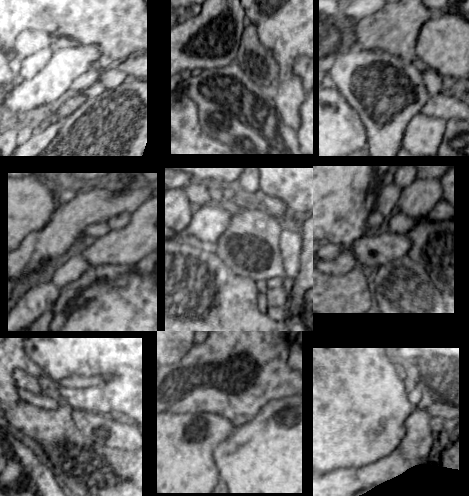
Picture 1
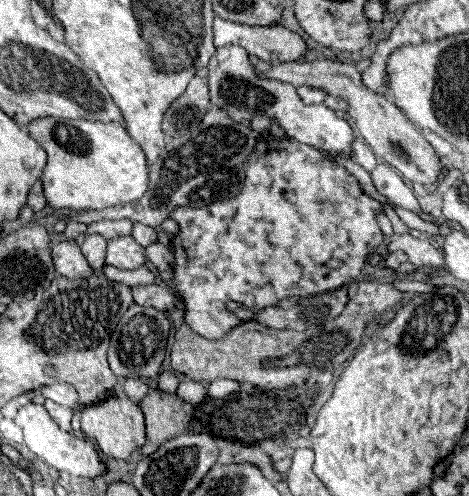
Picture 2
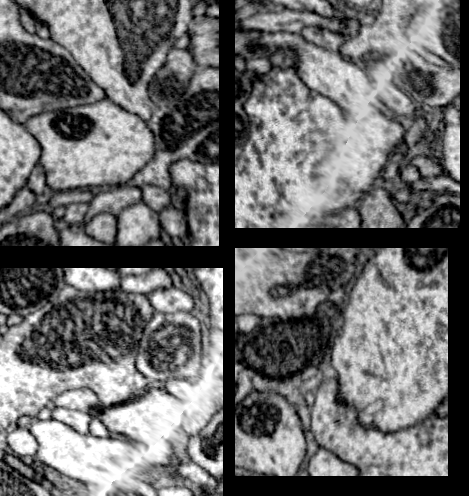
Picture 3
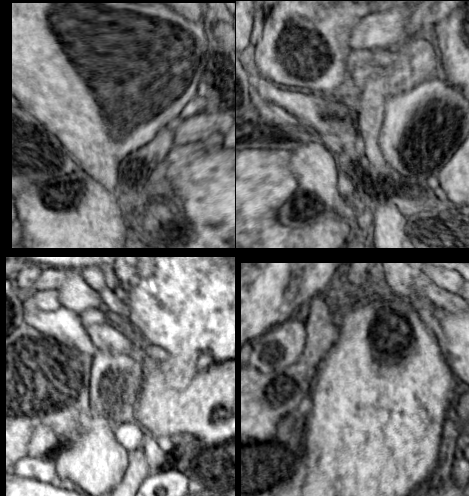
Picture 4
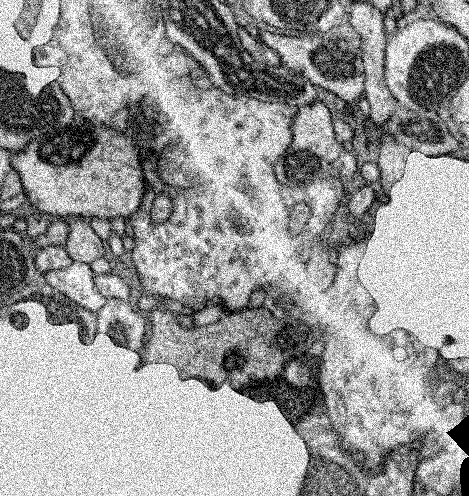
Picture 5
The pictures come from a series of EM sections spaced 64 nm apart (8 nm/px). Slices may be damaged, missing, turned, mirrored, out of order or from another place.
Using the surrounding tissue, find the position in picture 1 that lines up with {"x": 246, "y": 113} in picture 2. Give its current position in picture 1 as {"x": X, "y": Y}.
{"x": 205, "y": 60}

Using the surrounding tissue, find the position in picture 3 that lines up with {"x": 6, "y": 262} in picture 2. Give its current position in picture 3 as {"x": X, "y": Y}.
{"x": 10, "y": 275}

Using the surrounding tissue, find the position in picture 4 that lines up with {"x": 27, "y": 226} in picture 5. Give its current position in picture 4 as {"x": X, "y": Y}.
{"x": 18, "y": 272}

